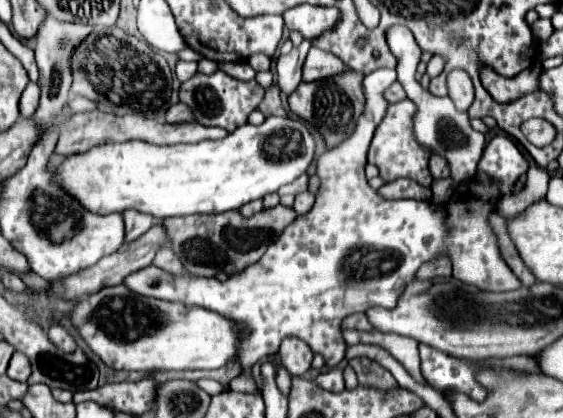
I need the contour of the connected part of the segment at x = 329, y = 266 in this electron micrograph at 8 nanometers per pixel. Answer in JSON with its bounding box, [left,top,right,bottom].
[124,68,528,392]

